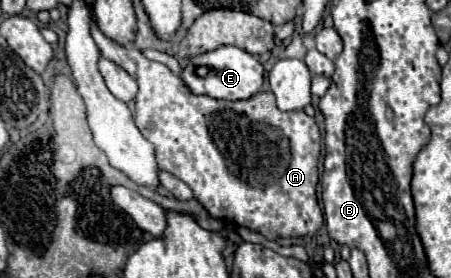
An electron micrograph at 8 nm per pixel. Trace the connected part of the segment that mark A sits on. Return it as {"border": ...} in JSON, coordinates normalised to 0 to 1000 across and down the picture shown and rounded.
{"border":[[[204,83],[204,133],[226,205],[262,227],[306,291],[302,457],[341,522],[350,601],[408,651],[470,781],[550,817],[590,860],[696,845],[714,817],[718,781],[701,716],[710,464],[692,421],[674,399],[621,399],[603,335],[568,335],[545,363],[488,363],[461,342],[430,342],[404,299],[404,277],[386,270],[368,234],[324,212],[306,176],[271,169],[231,133],[213,83]]]}

